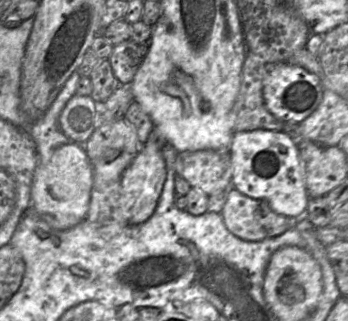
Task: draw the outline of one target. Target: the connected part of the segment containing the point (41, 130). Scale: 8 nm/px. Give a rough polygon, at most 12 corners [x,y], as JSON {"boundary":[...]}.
{"boundary":[[74,71],[48,110],[29,129],[40,164],[72,142],[58,120],[76,94]]}

